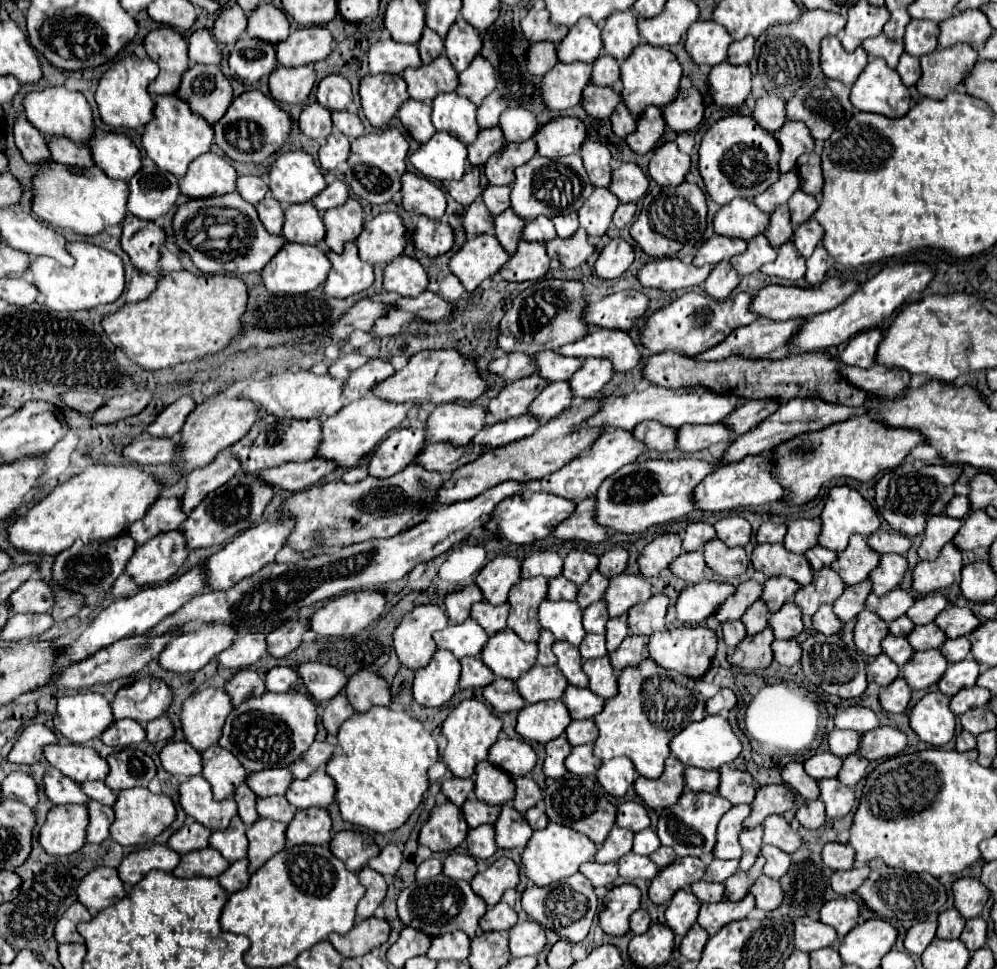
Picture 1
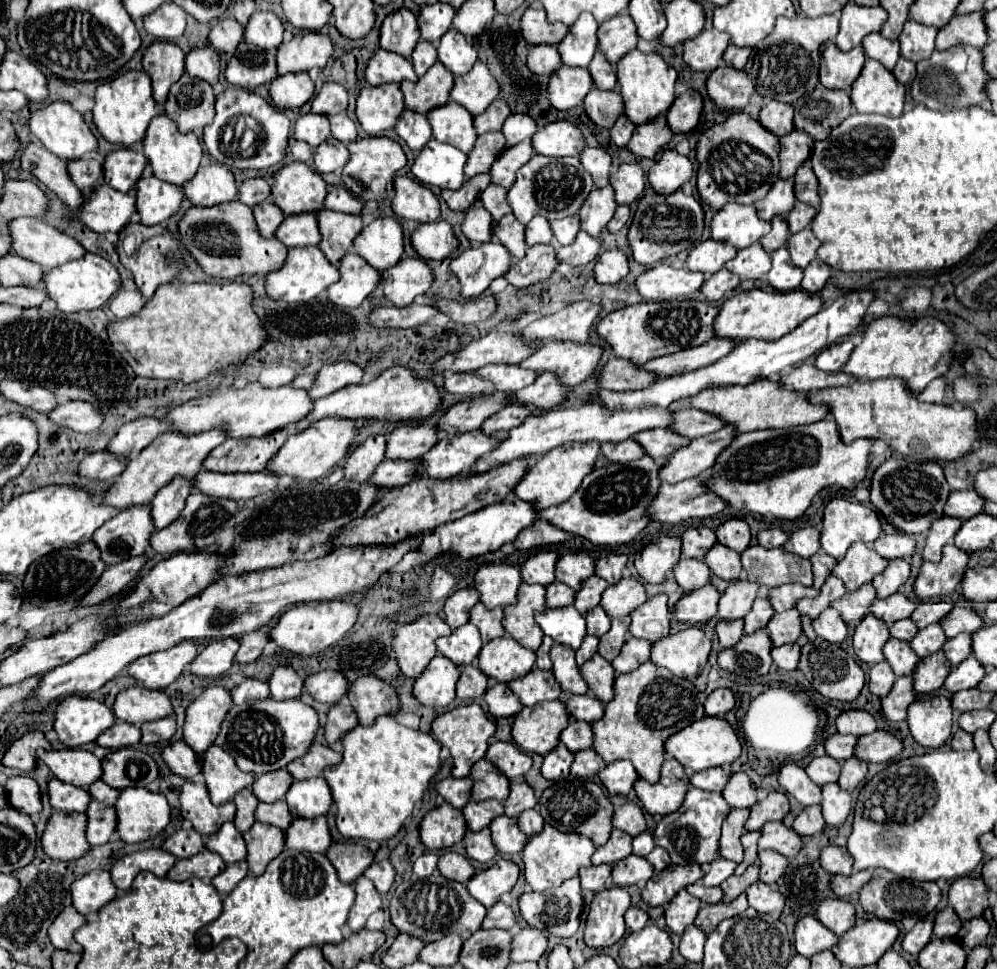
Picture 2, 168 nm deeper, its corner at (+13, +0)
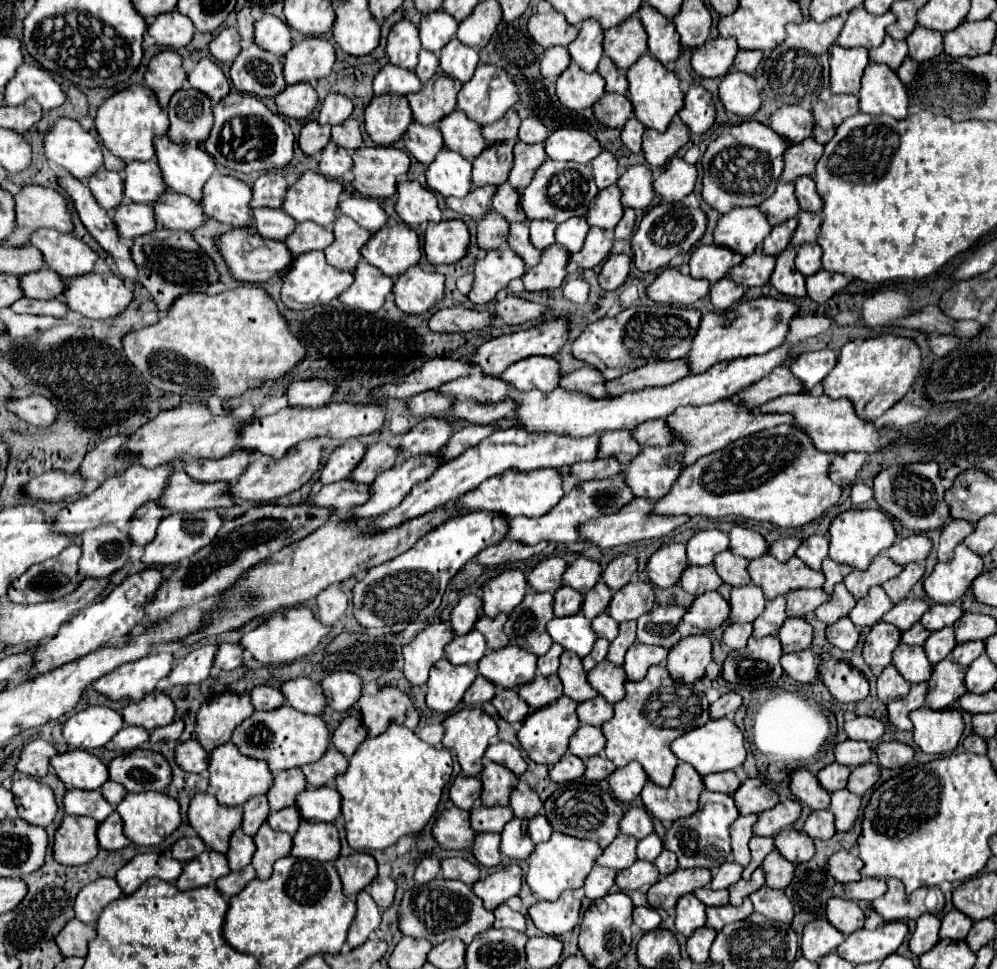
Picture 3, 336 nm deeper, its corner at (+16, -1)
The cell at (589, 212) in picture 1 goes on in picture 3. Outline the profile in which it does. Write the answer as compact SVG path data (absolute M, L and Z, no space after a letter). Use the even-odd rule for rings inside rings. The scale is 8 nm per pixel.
M610 185L606 189L602 189L590 211L588 211L588 225L592 227L600 227L600 229L614 229L616 223L620 221L624 207L620 203L620 189L616 185Z

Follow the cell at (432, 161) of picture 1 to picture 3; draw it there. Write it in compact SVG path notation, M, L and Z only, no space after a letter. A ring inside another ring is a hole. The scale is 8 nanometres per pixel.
M442 149L426 167L426 183L442 197L464 197L472 189L472 165L456 151Z

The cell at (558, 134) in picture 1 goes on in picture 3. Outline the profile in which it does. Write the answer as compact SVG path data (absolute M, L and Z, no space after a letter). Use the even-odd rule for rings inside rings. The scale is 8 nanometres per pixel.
M574 127L552 131L544 147L550 159L578 161L578 163L588 163L602 151L598 141L590 133L582 129L574 129Z

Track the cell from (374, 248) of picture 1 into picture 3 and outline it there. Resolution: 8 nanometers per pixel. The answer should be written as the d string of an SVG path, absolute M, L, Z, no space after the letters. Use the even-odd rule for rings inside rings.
M404 223L384 225L366 241L360 253L384 275L396 277L420 261L420 243L418 235Z

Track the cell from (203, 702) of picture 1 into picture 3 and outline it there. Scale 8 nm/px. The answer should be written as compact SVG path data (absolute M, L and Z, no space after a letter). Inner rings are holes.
M218 693L216 697L204 701L196 713L196 739L210 753L214 747L226 743L232 735L232 727L236 727L236 723L246 719L252 711L254 707L246 693Z

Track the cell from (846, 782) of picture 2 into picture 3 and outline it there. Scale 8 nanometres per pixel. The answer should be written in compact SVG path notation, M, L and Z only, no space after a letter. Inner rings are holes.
M864 763L864 765L858 765L852 769L850 773L850 779L848 779L848 785L846 789L858 797L862 797L866 791L870 791L876 781L880 777L880 771L878 771L878 765L876 763Z

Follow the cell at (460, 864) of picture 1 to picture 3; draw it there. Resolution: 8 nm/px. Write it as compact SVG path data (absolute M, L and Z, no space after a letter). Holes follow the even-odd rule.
M450 857L442 859L442 877L444 879L458 879L466 885L474 885L480 877L480 867L474 863L462 859L462 857Z

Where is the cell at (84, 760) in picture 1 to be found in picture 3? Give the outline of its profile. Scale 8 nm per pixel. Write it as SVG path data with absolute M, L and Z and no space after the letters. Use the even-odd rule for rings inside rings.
M82 749L54 755L50 765L64 785L76 789L98 789L108 779L106 765L94 753Z

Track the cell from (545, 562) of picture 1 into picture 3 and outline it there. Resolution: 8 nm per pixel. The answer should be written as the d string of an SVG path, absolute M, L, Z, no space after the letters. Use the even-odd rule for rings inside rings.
M546 557L542 559L528 575L528 585L532 591L556 591L562 587L562 573L566 569L566 561L562 557Z

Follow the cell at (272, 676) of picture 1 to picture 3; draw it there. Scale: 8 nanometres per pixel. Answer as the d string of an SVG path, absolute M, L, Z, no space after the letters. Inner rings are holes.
M308 677L290 679L280 687L280 691L282 691L286 703L302 713L320 715L322 709L326 707L326 699L320 691L320 685Z

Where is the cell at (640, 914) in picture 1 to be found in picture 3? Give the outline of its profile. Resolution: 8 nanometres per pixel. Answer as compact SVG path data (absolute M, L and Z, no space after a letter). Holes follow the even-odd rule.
M636 907L632 913L634 925L638 925L642 931L652 931L660 925L660 915L652 907Z

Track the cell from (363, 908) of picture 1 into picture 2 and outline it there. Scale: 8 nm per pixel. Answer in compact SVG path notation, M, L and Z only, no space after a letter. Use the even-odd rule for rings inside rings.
M361 876L357 882L355 882L355 892L357 892L357 900L355 900L355 906L351 908L351 914L349 914L349 928L353 932L359 932L365 928L365 922L367 918L381 910L383 908L383 902L381 902L381 896L379 892L375 890L375 886L365 878Z

